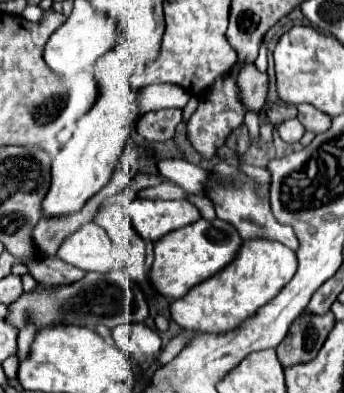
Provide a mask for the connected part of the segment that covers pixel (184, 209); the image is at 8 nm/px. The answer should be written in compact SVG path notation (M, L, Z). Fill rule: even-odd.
M134 198L126 214L146 242L156 242L164 234L200 220L198 208L188 200L148 200Z

